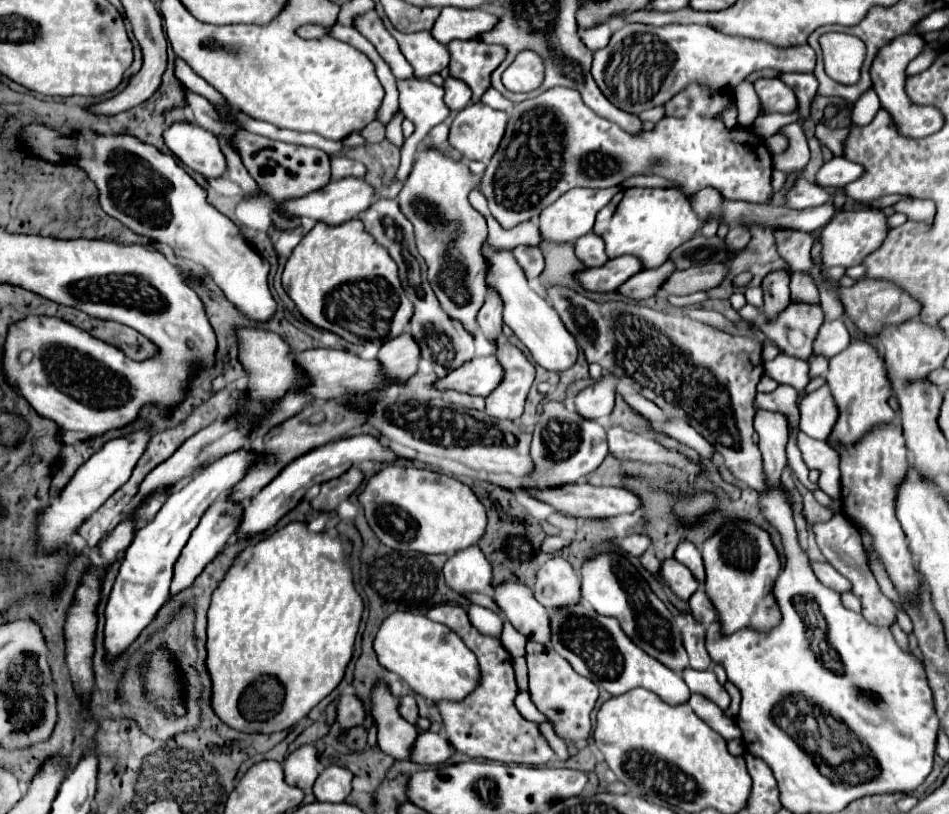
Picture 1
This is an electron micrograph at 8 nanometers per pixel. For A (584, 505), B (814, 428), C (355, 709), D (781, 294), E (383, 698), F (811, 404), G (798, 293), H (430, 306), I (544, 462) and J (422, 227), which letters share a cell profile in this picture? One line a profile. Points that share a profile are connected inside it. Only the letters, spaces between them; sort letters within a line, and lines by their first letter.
A
B F
C
D
E
G
H
I
J

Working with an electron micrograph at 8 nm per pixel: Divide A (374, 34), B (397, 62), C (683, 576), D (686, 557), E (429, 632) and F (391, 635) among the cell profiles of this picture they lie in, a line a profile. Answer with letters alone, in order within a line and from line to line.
A B
C
D
E F

